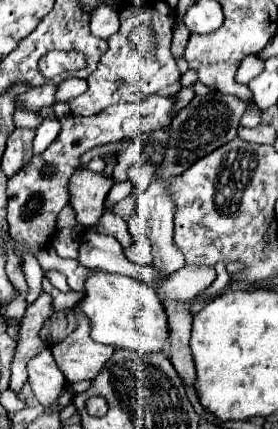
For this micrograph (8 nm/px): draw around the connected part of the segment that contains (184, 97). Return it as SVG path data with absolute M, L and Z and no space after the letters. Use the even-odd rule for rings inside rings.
M189 85L189 87L183 87L177 95L175 95L175 105L173 105L173 111L171 111L171 117L175 117L177 113L179 113L179 109L183 107L183 105L187 105L191 99L195 97L195 91L193 91L193 85Z

